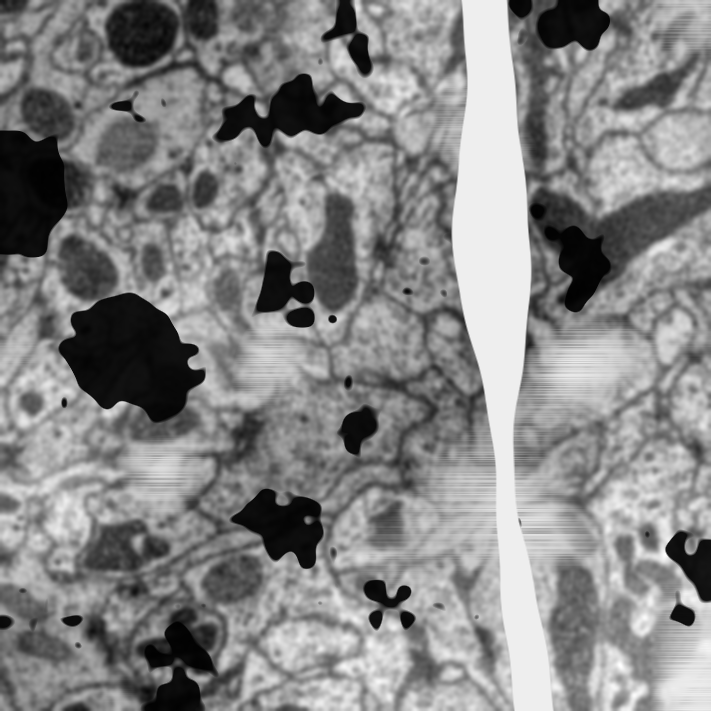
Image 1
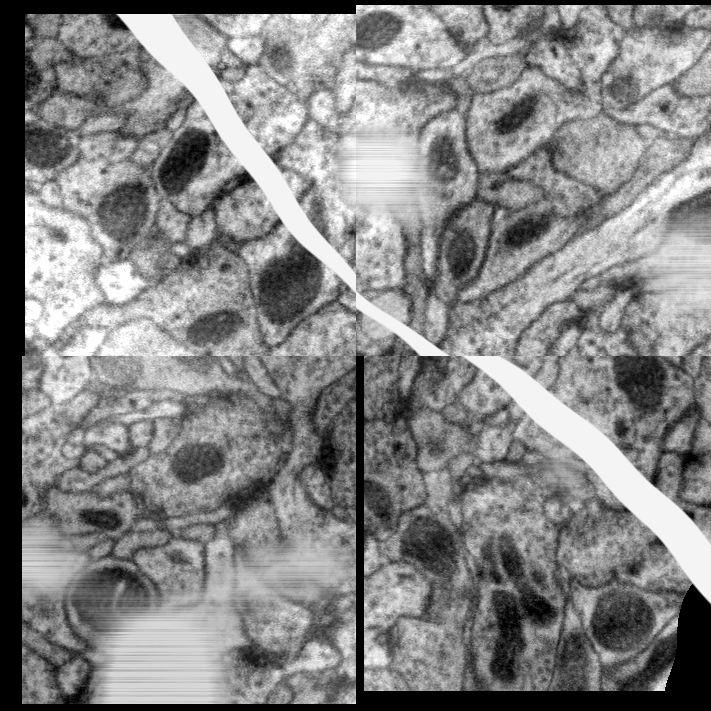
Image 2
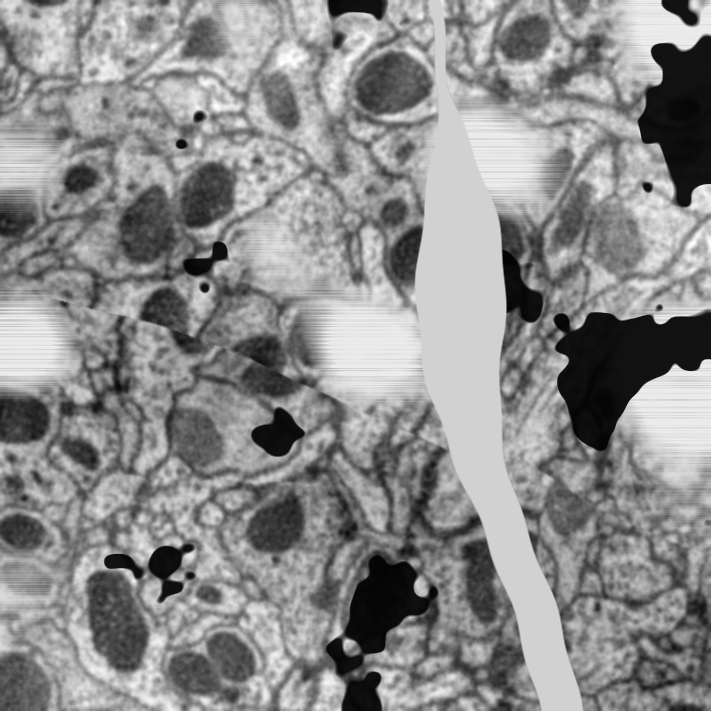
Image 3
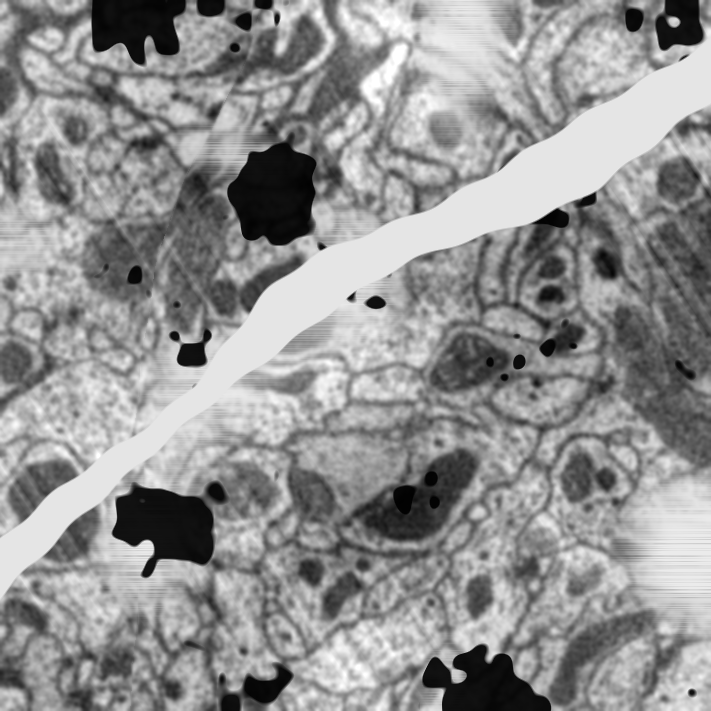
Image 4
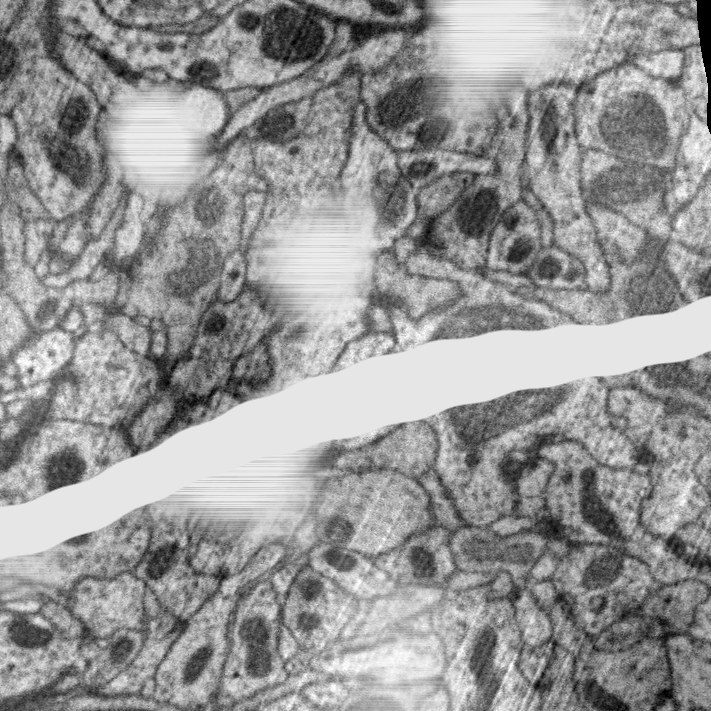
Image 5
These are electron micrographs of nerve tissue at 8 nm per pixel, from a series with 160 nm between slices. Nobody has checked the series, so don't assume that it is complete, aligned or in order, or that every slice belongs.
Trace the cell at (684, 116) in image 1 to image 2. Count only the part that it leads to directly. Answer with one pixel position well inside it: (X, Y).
(605, 151)

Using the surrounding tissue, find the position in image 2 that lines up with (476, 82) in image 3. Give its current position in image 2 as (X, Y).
(452, 41)

